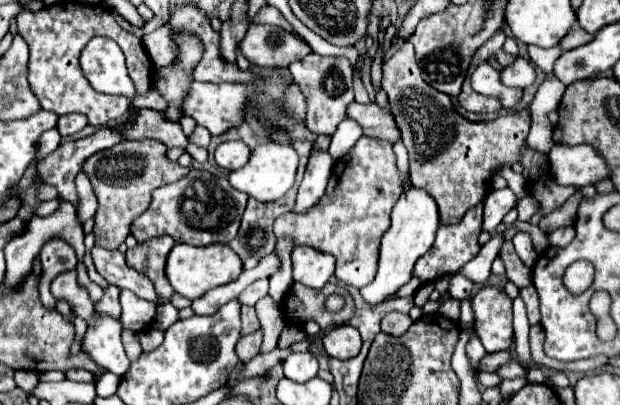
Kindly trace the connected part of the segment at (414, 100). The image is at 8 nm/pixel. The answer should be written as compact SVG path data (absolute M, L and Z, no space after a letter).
M409 41L383 63L383 91L389 97L391 113L399 123L399 131L409 151L411 185L425 189L435 199L441 225L459 223L467 209L481 203L491 187L493 173L501 165L521 163L527 181L533 181L547 171L547 155L525 143L531 129L529 109L479 123L461 117L449 95L435 91L421 79Z

